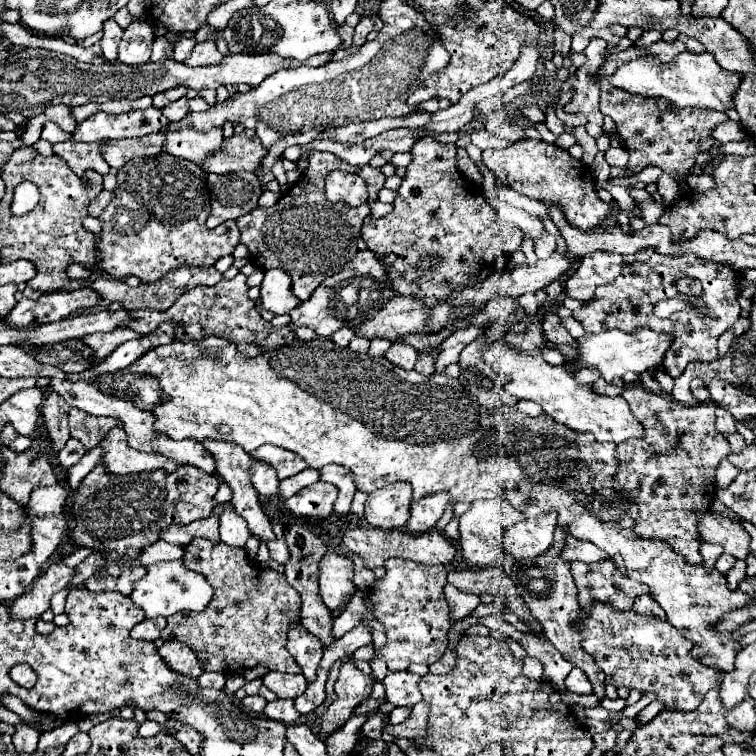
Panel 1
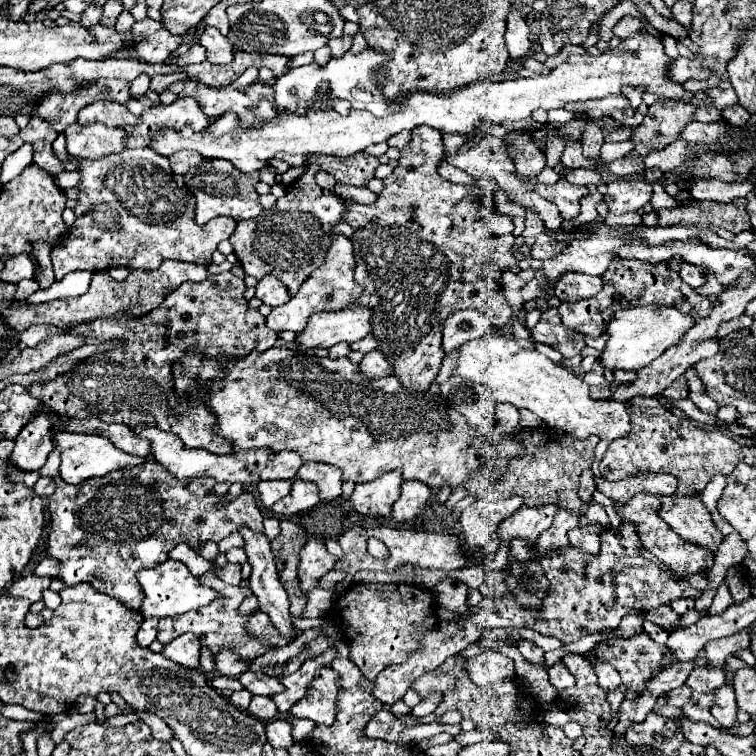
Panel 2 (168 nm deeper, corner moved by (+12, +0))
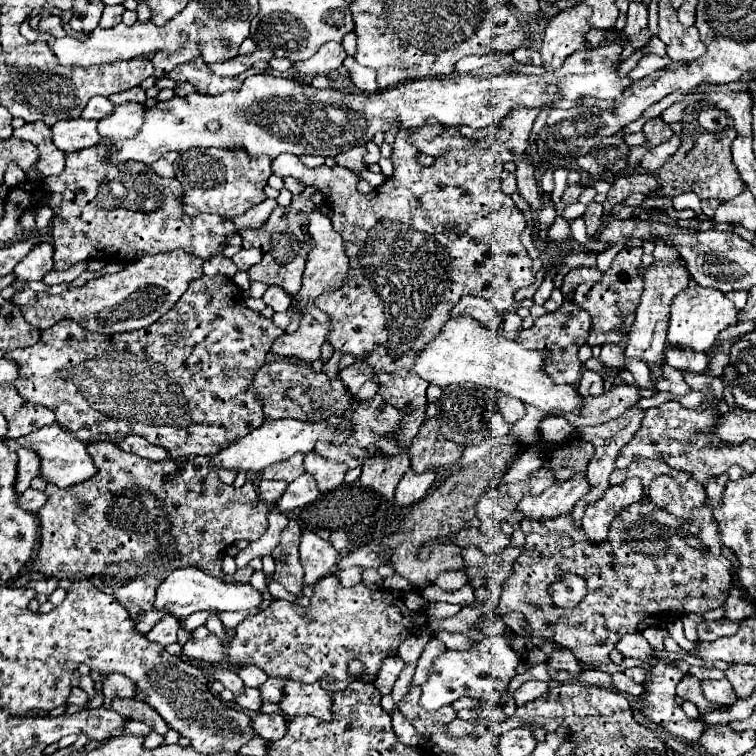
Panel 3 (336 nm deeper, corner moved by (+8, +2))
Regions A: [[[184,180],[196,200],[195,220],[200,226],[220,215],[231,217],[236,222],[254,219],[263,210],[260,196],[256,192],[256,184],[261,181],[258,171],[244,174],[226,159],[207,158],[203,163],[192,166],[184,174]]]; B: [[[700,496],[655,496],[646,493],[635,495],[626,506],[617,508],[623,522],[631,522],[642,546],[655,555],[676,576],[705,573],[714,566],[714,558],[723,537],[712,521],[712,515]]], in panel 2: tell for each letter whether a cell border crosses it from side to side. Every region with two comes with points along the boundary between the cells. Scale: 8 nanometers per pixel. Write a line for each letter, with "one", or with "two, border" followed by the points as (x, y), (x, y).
A: one
B: two, border (661, 496), (658, 515), (682, 538), (686, 538), (713, 552)

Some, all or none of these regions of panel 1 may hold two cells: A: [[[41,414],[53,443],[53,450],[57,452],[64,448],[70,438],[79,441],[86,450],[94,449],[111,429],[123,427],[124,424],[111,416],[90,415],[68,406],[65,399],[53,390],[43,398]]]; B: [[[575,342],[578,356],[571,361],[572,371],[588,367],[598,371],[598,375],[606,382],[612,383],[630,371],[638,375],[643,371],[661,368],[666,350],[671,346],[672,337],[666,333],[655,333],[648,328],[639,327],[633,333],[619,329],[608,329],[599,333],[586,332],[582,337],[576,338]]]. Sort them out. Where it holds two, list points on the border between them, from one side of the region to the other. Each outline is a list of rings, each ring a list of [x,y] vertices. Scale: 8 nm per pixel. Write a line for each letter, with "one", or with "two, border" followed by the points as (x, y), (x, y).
A: two, border (71, 407), (67, 412), (68, 433), (71, 437)
B: one

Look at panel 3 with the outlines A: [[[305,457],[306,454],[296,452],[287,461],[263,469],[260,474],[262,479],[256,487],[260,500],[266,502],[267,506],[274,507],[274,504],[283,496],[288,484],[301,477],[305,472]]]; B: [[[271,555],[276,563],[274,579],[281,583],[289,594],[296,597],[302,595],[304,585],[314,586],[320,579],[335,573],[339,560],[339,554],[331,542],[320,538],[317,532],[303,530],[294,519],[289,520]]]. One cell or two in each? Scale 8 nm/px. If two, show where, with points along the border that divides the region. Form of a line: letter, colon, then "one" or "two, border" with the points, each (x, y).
A: two, border (262, 478), (280, 479), (288, 483)
B: two, border (303, 530), (297, 548), (299, 561), (303, 568), (302, 581), (305, 584)

